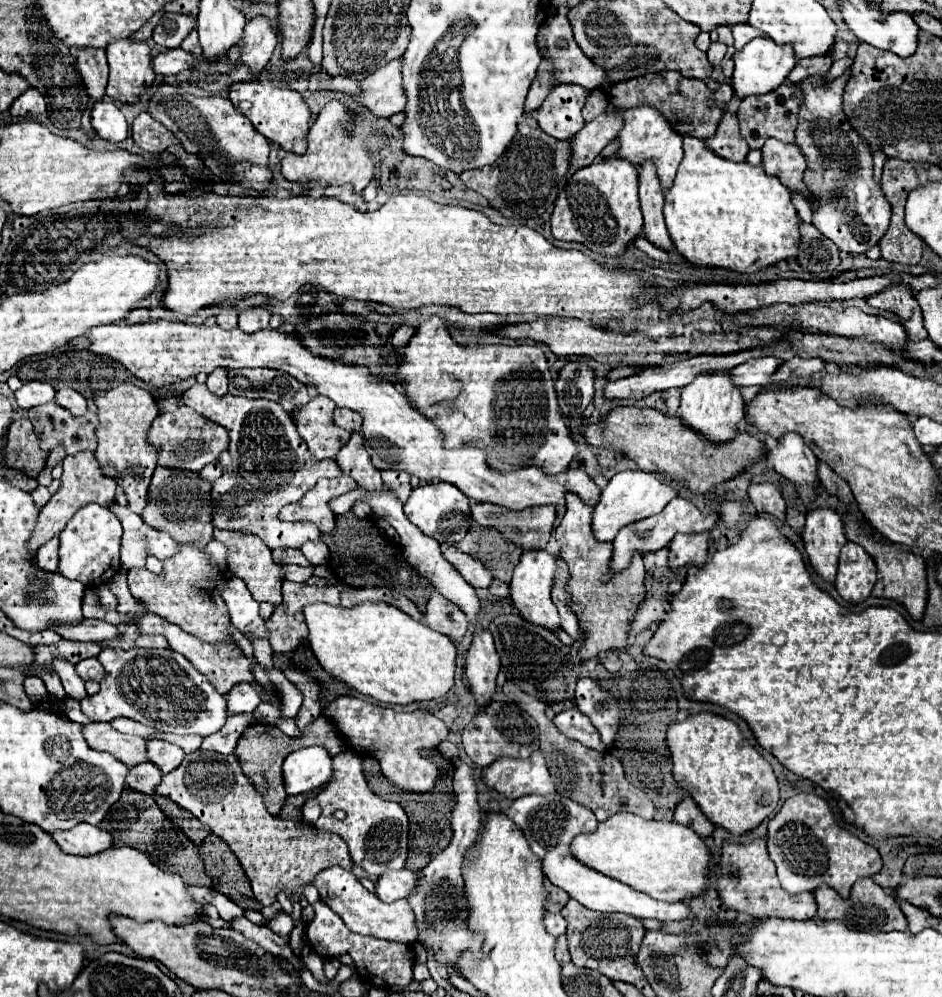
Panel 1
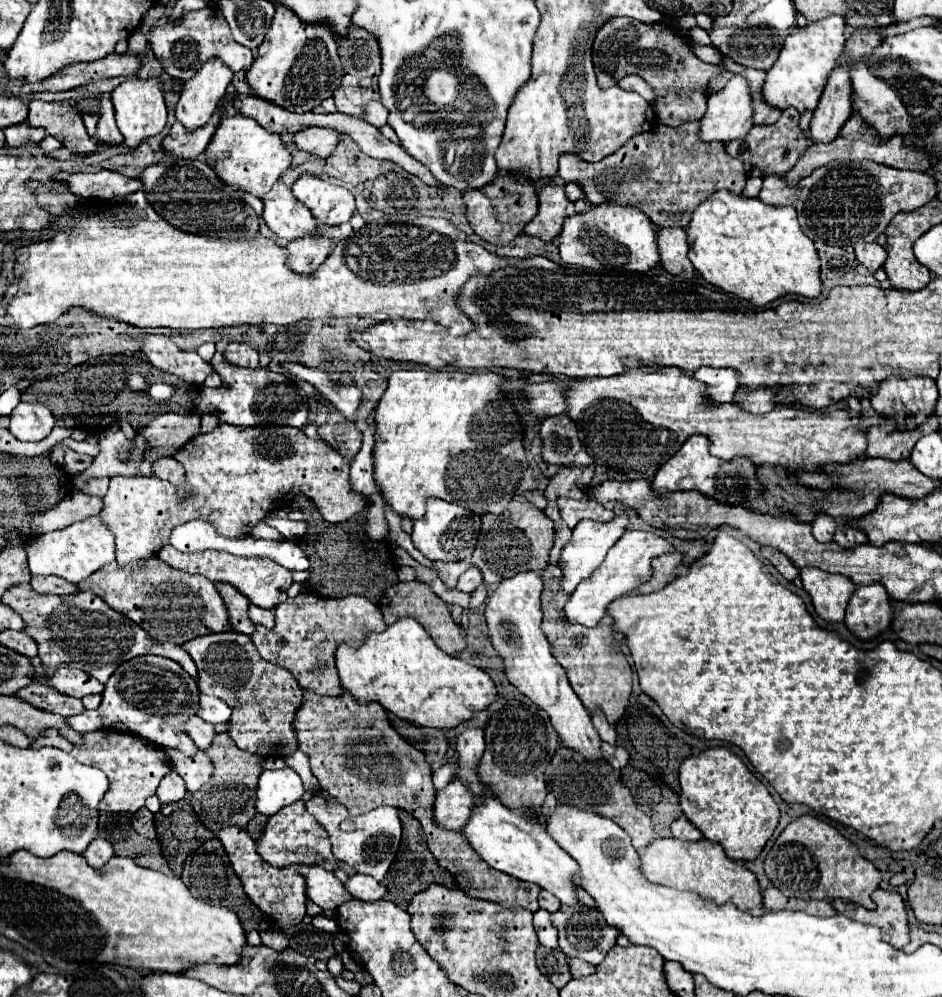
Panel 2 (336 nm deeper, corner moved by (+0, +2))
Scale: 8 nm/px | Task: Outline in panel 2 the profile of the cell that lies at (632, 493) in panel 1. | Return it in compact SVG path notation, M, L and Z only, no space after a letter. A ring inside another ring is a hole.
M623 510L621 514L617 514L611 522L593 522L593 520L581 520L575 528L573 528L573 536L571 540L565 544L561 556L559 556L559 566L563 568L563 580L561 580L561 588L571 594L577 584L585 578L589 578L603 562L603 558L607 556L607 552L611 550L611 546L625 534L629 526L629 514L627 510Z

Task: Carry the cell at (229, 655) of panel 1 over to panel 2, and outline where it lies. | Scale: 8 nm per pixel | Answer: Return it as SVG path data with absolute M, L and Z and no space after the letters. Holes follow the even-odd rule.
M223 632L199 636L183 644L183 650L191 654L197 664L197 684L203 694L219 696L233 706L231 714L231 738L241 750L261 756L287 756L297 738L293 732L293 714L301 704L303 688L287 674L285 668L263 660L247 634Z

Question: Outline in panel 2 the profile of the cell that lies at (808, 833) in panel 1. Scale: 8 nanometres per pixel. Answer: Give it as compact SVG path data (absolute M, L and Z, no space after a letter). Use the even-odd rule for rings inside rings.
M799 816L775 840L765 858L765 874L785 896L803 900L845 898L863 908L873 908L871 892L881 882L881 872L859 854L857 844L839 834L831 824L815 816Z

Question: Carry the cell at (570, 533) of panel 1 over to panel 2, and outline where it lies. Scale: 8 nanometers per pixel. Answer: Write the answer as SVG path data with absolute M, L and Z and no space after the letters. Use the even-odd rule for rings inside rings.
M547 568L543 574L543 594L541 594L541 608L543 608L543 632L553 644L553 656L561 662L567 672L569 684L587 710L601 708L607 720L613 724L617 722L629 704L631 694L631 666L625 660L625 654L619 648L619 640L615 630L607 624L597 624L595 628L585 628L581 624L565 622L565 602L569 594L561 590L561 568Z

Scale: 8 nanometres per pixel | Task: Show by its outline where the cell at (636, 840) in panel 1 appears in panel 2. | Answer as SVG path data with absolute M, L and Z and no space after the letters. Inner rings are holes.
M673 836L657 838L645 850L639 850L639 858L641 858L641 872L653 884L671 886L683 892L685 890L695 892L703 900L711 900L717 904L733 902L741 910L749 910L757 916L763 914L761 888L757 884L755 874L743 868L741 862L727 858L723 848L715 842L709 842L707 838L701 838L697 842L685 842Z

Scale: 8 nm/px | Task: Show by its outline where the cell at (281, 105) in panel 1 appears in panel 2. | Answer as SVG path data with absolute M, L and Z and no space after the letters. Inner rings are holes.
M243 114L227 116L219 122L205 154L209 166L217 172L223 182L247 190L259 198L267 194L271 186L281 178L281 174L291 166L291 152L283 144L281 134L265 130L261 124L253 122L253 118Z

